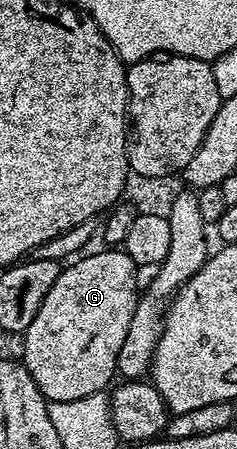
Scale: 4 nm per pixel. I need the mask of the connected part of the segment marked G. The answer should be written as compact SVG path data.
M119 247L102 251L88 252L60 272L23 334L25 351L21 363L48 402L102 393L111 376L116 376L121 343L129 335L129 322L133 320L141 288L135 260L127 252Z

